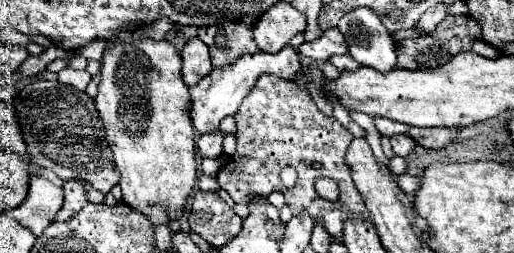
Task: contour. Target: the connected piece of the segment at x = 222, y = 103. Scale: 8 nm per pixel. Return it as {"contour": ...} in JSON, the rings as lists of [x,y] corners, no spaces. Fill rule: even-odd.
{"contour":[[[289,45],[283,47],[279,53],[255,53],[255,55],[243,55],[237,63],[229,67],[215,67],[211,75],[201,79],[201,83],[189,87],[189,117],[197,133],[213,133],[219,131],[219,123],[223,117],[233,115],[237,107],[241,105],[243,97],[251,91],[253,83],[259,75],[273,73],[277,77],[283,77],[287,81],[295,81],[301,75],[301,63],[297,59],[297,51]]]}

